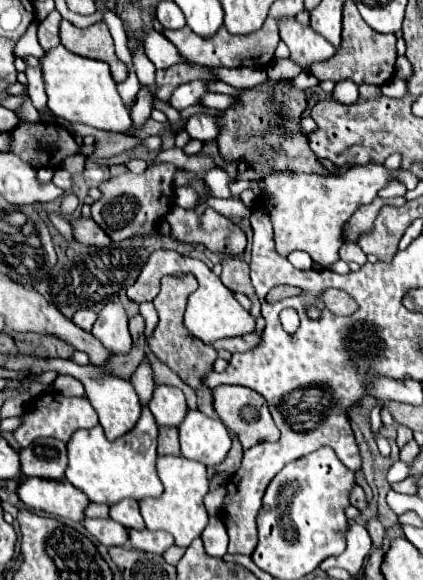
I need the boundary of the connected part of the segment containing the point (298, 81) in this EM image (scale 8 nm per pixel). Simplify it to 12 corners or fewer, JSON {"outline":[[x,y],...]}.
{"outline":[[302,71],[291,80],[300,89],[317,86],[320,82],[310,71]]}

